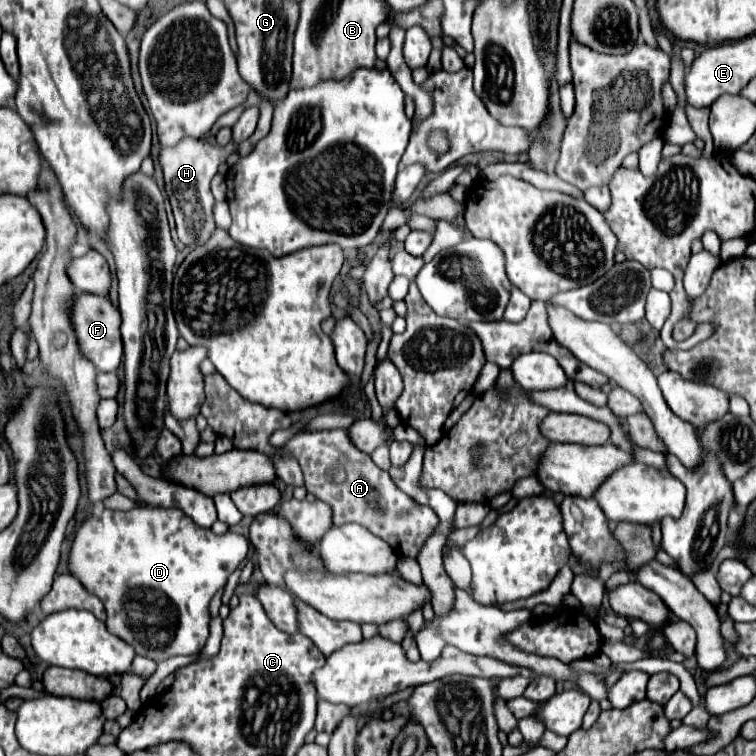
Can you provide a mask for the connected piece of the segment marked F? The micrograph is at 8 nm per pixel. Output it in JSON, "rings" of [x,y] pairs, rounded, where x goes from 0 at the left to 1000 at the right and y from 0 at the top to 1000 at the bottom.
{"rings":[[[104,386],[104,392],[97,394],[97,402],[91,407],[91,423],[99,437],[107,468],[118,479],[123,479],[131,492],[152,492],[163,474],[163,455],[157,442],[157,410],[147,402],[147,394]]]}

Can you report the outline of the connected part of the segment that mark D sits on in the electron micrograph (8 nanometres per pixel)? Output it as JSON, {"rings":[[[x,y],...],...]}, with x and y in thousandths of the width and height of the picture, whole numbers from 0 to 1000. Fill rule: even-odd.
{"rings":[[[176,672],[168,677],[136,675],[134,683],[115,685],[99,706],[91,751],[118,783],[134,791],[142,807],[142,831],[163,849],[173,852],[184,868],[216,876],[224,868],[263,865],[276,844],[276,796],[300,765],[313,754],[329,730],[329,714],[313,704],[284,706],[261,698],[250,683],[234,672]]]}

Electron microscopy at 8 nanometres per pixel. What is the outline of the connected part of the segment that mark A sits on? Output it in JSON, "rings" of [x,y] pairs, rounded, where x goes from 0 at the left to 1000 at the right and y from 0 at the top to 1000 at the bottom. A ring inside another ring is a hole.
{"rings":[[[459,569],[396,571],[372,593],[372,598],[396,611],[403,627],[406,651],[438,669],[443,693],[480,693],[533,735],[549,738],[562,712],[581,693],[578,680],[567,669],[546,664],[520,640],[517,630],[504,622],[485,598],[478,598],[464,587]]]}

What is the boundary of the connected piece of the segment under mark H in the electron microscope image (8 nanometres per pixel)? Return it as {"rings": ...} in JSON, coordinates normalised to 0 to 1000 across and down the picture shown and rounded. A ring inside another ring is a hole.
{"rings":[[[245,180],[234,193],[216,193],[210,204],[210,217],[218,230],[218,254],[224,259],[231,294],[234,294],[234,312],[242,323],[255,323],[274,317],[284,302],[282,294],[282,270],[284,262],[279,257],[279,238],[287,230],[290,220],[300,212],[300,198],[292,193],[282,193],[276,188],[266,188],[263,183]]]}

